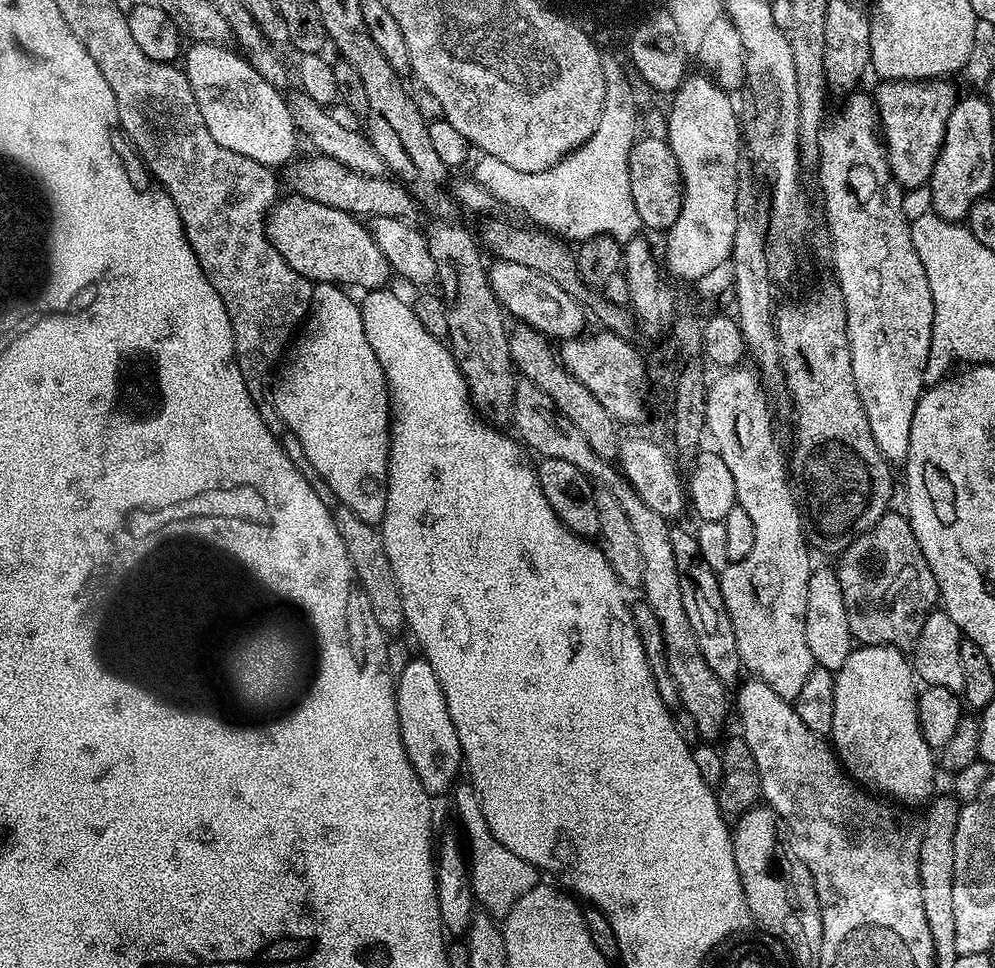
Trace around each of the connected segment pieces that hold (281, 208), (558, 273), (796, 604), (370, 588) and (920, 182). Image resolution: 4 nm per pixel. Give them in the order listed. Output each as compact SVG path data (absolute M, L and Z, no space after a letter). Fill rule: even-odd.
M295 194L273 204L264 221L269 242L282 254L285 262L299 276L316 284L357 284L363 290L380 290L385 287L388 276L393 275L390 265L378 250L371 231L364 228L351 212L343 212L334 206L322 206L322 202L307 200Z
M490 218L482 228L482 232L478 234L481 245L488 251L488 249L497 259L521 263L522 266L528 266L530 269L538 270L539 273L544 273L552 281L557 282L558 286L562 286L564 290L571 297L574 297L575 300L579 301L580 304L583 304L585 309L589 312L589 315L592 315L601 323L599 324L605 331L618 334L619 337L624 339L631 339L634 336L634 332L638 330L638 325L636 323L636 316L633 315L631 309L625 305L616 304L610 302L610 300L605 297L602 292L599 292L597 289L594 289L591 286L588 286L587 283L583 280L582 276L579 273L578 266L576 264L576 256L566 248L568 247L559 237L548 233L547 231L531 227L528 228L518 228L504 220L492 220L496 218Z
M737 366L719 373L716 381L708 384L704 423L707 435L712 436L714 449L726 462L737 490L736 503L754 522L754 547L742 562L729 564L725 572L719 573L722 598L734 626L734 642L738 642L738 654L744 668L755 679L766 682L774 694L792 702L802 690L810 670L814 666L810 646L806 646L806 590L814 571L813 553L806 539L806 520L790 479L790 468L786 463L786 452L776 441L772 429L772 408L768 405L769 393L755 367Z
M343 506L335 509L336 525L338 534L342 534L342 542L346 546L346 554L350 558L352 568L356 571L356 583L366 594L370 602L370 610L374 614L374 622L385 634L392 632L404 632L404 607L400 591L394 578L394 570L390 566L390 558L386 558L386 546L381 538L377 525L362 522L354 510Z
M947 79L885 80L877 83L874 99L878 127L888 150L888 168L900 187L925 187L931 181L934 162L944 145L946 122L954 110L958 91Z

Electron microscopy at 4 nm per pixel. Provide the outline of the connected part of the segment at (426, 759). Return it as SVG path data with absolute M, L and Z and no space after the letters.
M423 658L410 661L398 672L394 683L402 746L410 758L410 766L414 766L414 774L418 774L418 782L422 782L429 796L439 798L457 783L456 775L462 772L458 730L454 730L450 710L446 710L446 694L442 694L438 674L434 674L430 662Z

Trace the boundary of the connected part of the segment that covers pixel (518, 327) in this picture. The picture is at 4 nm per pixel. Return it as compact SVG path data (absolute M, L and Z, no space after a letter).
M516 322L511 325L508 345L517 373L523 379L534 382L534 386L538 386L542 394L552 399L557 410L566 418L570 418L570 422L574 422L578 430L582 430L594 454L598 454L603 460L615 461L622 439L621 433L616 433L618 431L616 421L610 418L610 414L606 414L598 398L594 398L594 394L590 394L590 390L586 390L586 386L582 386L582 382L578 382L578 378L574 378L574 374L570 374L570 370L564 368L557 349L554 344L552 348L552 344L553 341L549 337L541 334L537 328L530 327L529 324Z

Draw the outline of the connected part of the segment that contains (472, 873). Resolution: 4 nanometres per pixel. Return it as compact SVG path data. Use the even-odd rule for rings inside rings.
M460 782L451 789L452 808L456 811L456 820L464 831L463 843L466 845L466 859L468 862L468 877L472 883L472 894L477 905L480 904L485 913L493 918L503 918L508 911L538 882L538 873L530 862L518 858L494 838L490 826L486 826L486 818L482 818L482 806L478 802L478 794L471 783Z

